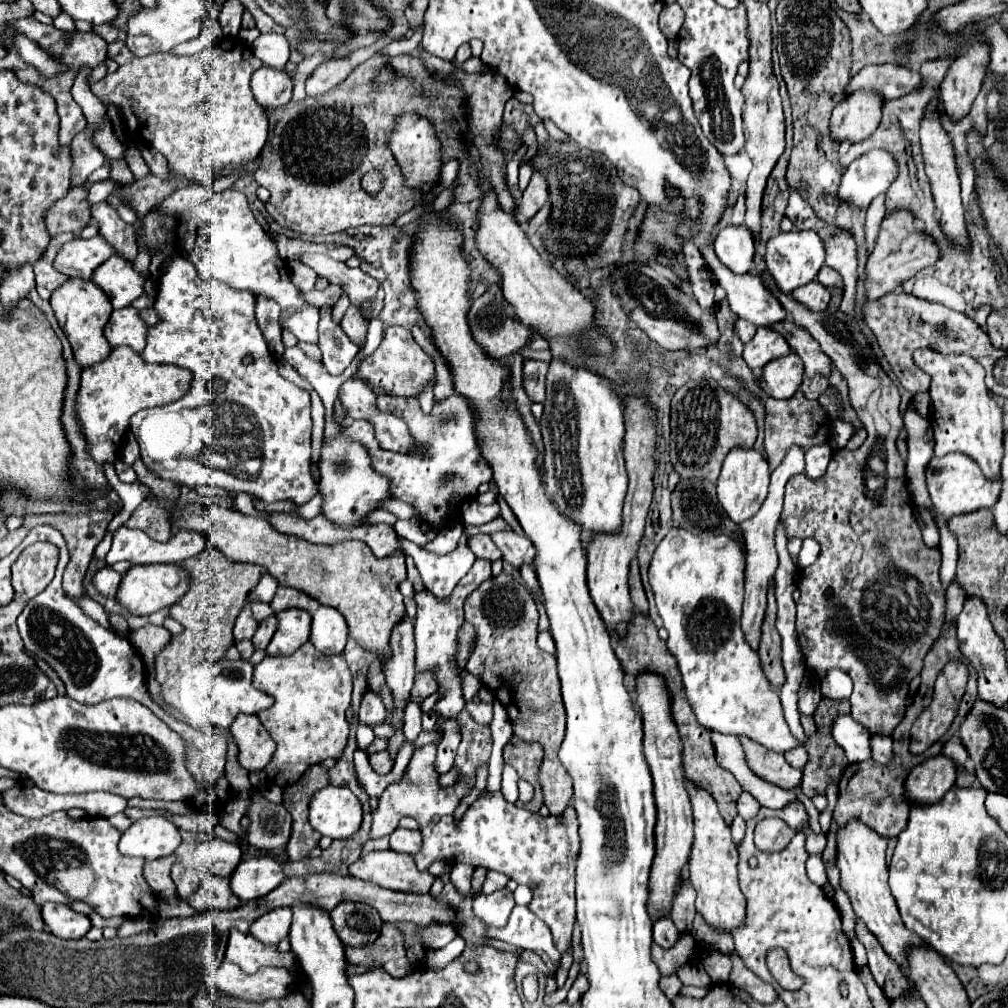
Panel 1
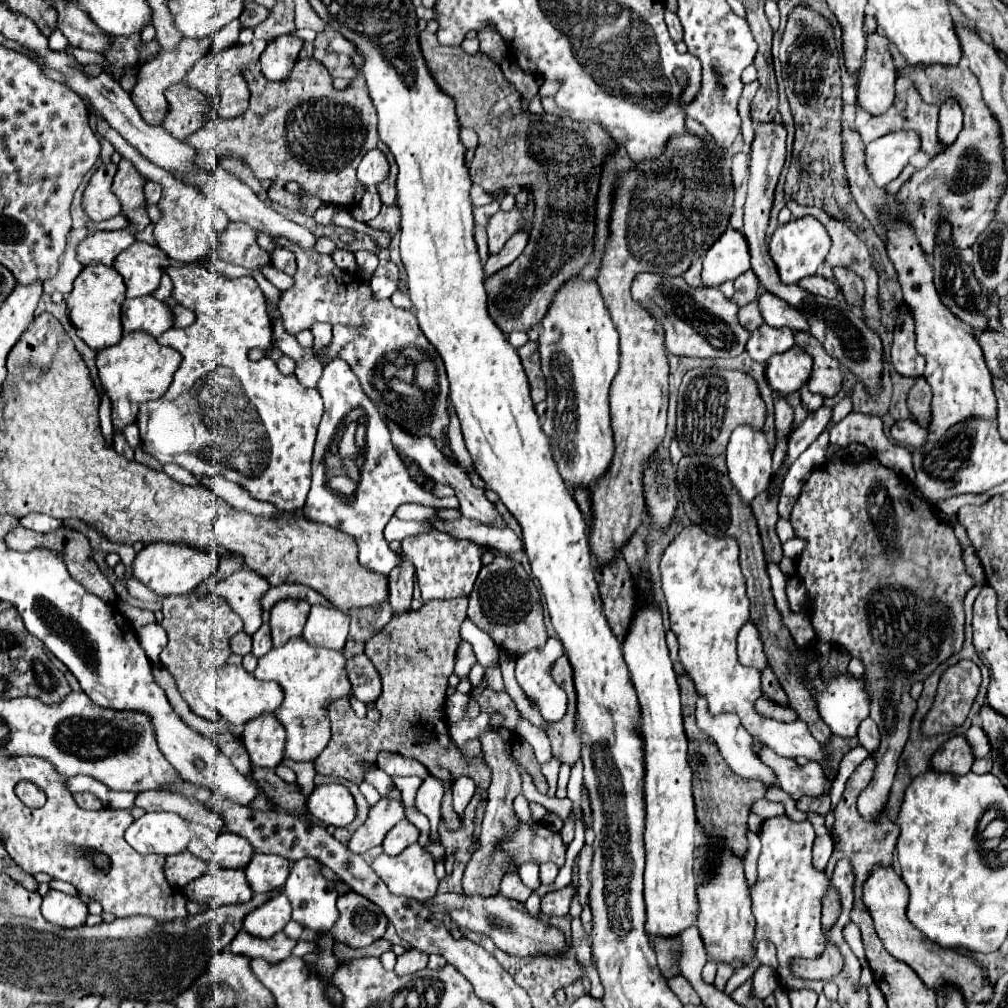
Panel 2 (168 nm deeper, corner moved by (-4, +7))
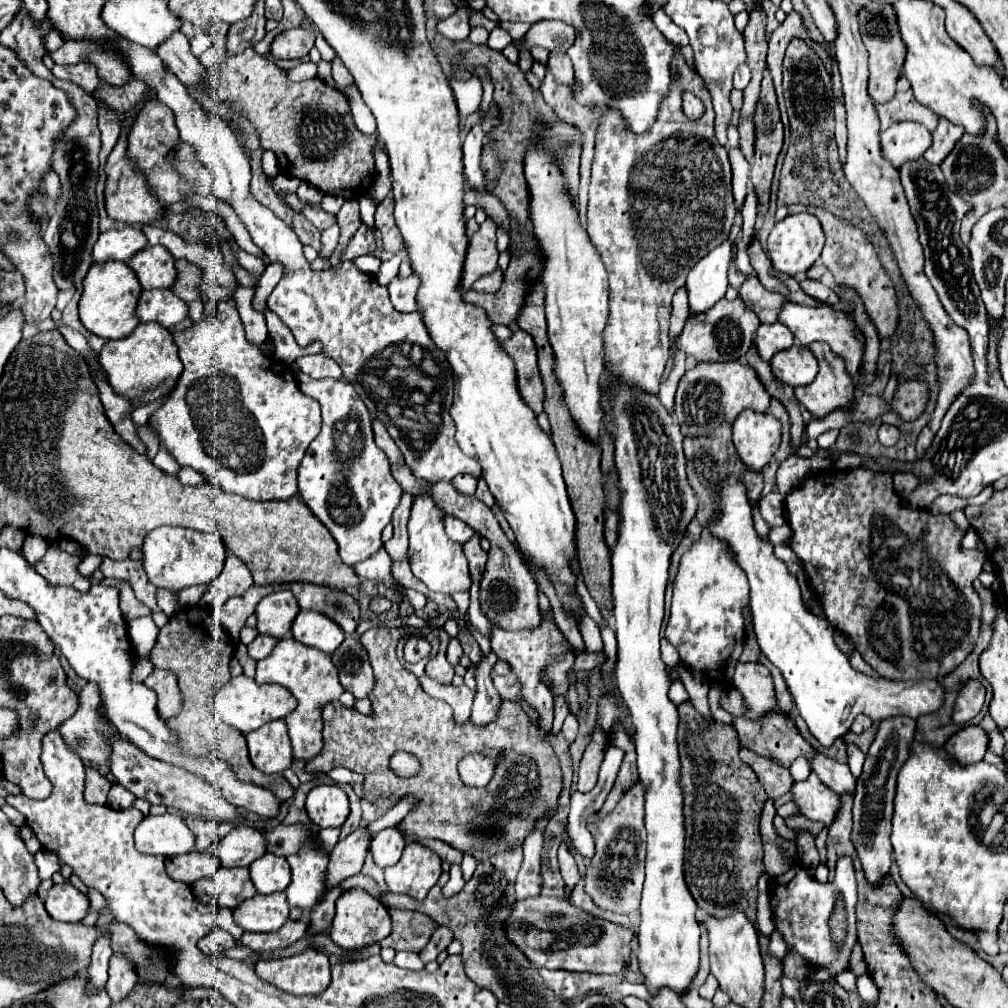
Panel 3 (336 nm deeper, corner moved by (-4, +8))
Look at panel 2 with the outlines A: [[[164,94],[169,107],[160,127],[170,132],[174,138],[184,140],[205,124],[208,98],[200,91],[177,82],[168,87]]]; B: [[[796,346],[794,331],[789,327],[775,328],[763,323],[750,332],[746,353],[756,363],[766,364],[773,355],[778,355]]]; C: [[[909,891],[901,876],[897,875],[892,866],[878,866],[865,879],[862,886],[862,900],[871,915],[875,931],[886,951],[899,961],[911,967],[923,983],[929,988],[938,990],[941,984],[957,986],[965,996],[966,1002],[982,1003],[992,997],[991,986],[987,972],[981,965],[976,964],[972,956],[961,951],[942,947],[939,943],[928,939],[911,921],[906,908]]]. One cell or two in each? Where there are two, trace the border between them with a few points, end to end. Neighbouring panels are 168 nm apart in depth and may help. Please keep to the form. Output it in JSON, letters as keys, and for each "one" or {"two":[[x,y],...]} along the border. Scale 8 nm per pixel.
{"A":"one","B":"one","C":"one"}

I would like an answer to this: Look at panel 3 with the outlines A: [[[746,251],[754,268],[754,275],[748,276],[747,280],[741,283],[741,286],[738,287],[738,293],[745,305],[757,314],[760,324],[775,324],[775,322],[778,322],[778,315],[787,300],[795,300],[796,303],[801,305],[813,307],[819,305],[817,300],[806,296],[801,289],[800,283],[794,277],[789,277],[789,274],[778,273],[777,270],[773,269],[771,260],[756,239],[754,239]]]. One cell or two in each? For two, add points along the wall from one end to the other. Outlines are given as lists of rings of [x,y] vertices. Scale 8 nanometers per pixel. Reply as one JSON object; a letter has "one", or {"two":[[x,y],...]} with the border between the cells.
{"A":{"two":[[754,275],[767,289],[777,291],[786,300]]}}

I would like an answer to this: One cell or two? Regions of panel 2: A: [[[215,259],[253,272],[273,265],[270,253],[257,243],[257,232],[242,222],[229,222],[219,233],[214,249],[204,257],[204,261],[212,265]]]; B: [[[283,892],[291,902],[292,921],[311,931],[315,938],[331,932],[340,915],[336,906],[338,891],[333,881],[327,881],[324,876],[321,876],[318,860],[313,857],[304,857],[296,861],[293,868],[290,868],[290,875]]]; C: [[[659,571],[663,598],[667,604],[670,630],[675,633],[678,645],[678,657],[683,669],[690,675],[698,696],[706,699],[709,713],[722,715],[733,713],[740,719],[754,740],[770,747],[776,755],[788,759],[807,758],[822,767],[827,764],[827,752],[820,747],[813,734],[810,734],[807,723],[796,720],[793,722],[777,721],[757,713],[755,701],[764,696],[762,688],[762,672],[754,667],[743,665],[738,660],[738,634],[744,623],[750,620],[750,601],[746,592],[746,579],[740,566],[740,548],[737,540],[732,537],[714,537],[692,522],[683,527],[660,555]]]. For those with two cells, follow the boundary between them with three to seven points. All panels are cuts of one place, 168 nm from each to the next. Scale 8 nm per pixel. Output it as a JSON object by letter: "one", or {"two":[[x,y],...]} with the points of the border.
{"A":"one","B":"one","C":"one"}

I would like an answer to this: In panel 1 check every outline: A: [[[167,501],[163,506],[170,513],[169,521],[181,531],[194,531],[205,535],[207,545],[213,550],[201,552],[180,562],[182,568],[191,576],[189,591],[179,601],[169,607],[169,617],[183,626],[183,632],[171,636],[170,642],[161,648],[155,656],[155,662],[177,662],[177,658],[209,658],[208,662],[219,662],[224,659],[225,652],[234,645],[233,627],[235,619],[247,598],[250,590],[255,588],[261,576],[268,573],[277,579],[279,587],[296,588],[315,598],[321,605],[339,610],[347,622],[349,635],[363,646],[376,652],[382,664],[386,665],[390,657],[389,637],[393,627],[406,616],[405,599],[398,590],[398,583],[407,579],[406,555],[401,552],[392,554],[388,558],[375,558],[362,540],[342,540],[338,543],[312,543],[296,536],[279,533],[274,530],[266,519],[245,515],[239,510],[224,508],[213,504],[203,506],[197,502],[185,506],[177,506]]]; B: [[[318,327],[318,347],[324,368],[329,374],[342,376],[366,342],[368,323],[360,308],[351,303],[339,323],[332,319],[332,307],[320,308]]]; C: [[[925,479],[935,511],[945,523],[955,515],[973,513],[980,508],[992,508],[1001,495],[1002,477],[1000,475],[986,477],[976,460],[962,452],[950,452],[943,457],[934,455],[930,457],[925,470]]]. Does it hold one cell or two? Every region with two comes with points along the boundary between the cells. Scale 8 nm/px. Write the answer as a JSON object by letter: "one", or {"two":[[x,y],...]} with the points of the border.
{"A":{"two":[[213,548],[218,549],[234,561],[260,565],[266,572]]},"B":{"two":[[338,323],[344,333],[360,345]]},"C":"one"}

